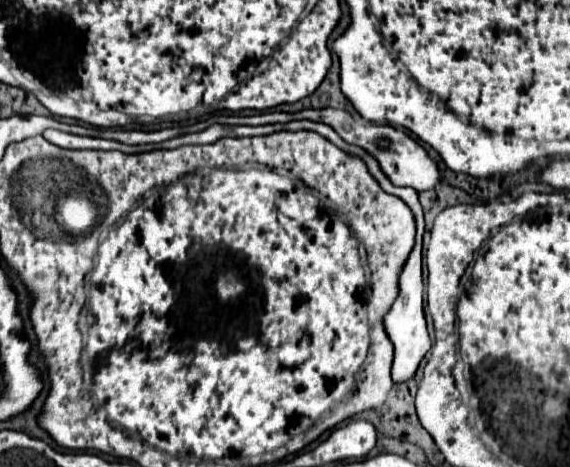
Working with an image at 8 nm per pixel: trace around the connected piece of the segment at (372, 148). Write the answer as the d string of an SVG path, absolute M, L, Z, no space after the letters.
M334 108L320 110L320 118L322 118L322 122L330 124L340 134L340 138L346 140L348 144L356 144L356 146L362 146L364 150L368 150L380 162L380 168L392 180L394 186L410 186L410 188L414 188L418 192L424 192L424 190L436 188L442 182L442 174L438 170L438 164L404 130L394 128L394 126L362 124L362 122L356 122L348 112L334 110Z

